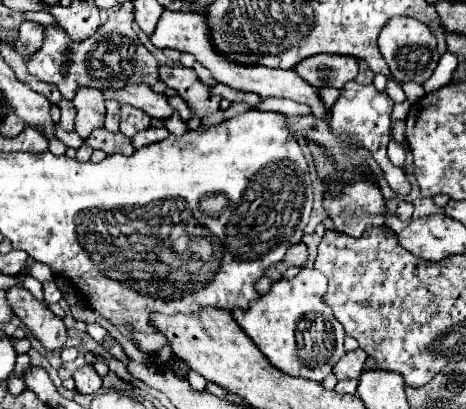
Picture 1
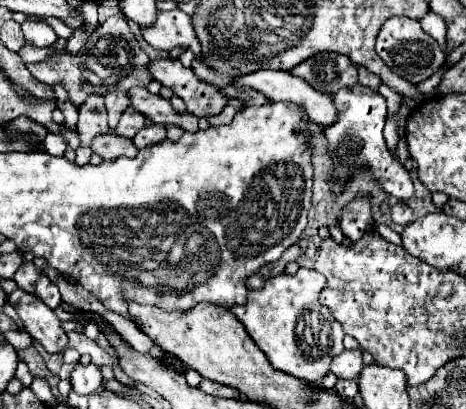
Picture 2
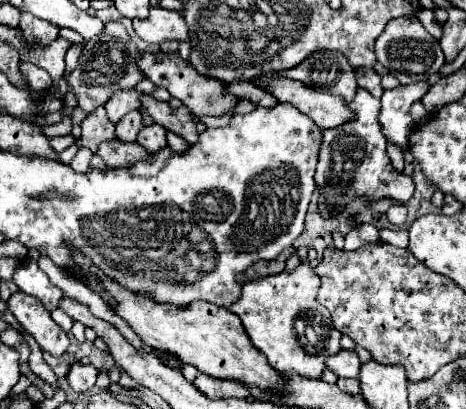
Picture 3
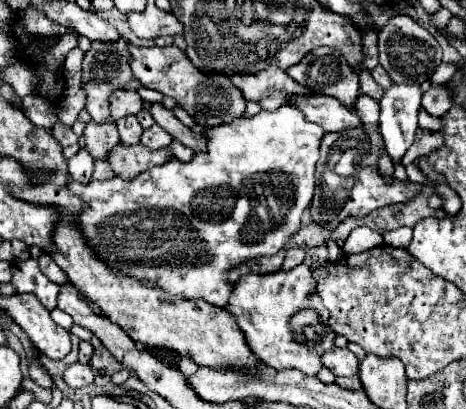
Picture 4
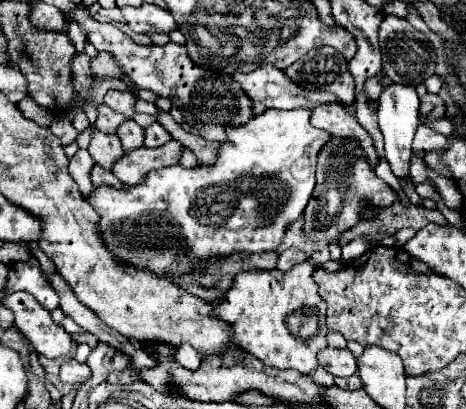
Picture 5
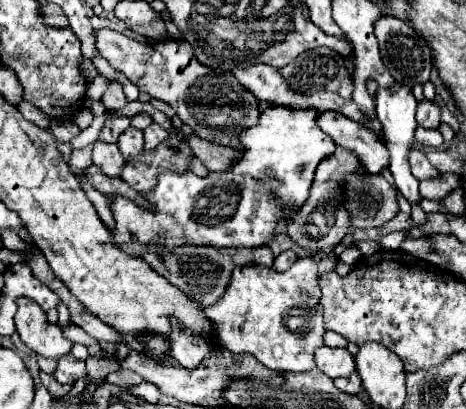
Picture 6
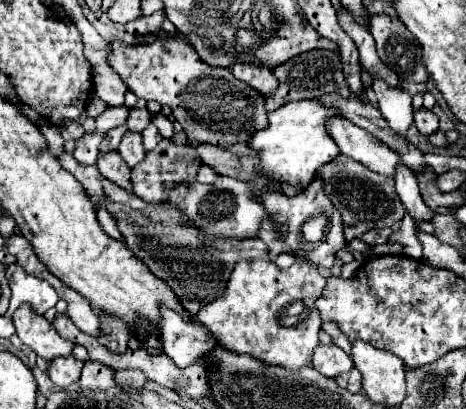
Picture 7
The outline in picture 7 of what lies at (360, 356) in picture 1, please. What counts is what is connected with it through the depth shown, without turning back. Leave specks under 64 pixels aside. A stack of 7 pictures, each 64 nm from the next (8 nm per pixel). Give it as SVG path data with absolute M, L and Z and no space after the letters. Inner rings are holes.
M330 344L330 346L318 346L314 350L312 368L316 368L320 374L324 374L328 378L336 378L338 374L350 372L354 368L354 362L344 350Z

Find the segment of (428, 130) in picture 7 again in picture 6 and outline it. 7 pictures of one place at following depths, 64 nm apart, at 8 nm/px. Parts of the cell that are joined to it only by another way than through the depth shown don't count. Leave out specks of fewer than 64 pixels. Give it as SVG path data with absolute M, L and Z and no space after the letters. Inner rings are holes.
M430 102L430 118L416 118L422 128L438 128L440 126L440 108L436 102Z

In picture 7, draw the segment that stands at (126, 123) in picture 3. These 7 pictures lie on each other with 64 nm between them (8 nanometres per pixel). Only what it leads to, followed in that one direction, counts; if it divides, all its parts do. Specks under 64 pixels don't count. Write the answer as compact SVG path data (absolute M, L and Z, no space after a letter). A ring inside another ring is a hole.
M126 132L124 138L122 138L122 144L120 144L120 150L118 152L124 158L124 162L130 168L134 168L146 156L146 150L142 146L142 136L136 134L136 132Z

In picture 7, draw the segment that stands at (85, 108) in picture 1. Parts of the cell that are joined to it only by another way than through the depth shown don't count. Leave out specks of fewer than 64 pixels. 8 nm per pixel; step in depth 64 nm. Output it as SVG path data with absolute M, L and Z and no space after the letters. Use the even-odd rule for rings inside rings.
M110 152L98 158L98 170L104 178L112 180L114 184L118 184L120 188L132 192L132 178L130 178L130 168L124 164L124 160L120 158L118 152Z

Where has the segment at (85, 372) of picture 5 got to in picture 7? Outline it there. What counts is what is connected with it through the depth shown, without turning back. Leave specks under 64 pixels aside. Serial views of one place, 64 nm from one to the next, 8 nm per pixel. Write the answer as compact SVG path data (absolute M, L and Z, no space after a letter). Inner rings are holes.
M68 356L68 358L54 358L54 360L50 360L48 376L50 376L50 380L54 382L54 386L66 388L68 384L78 382L82 366L84 366L84 364L78 362L78 360L74 360L72 356Z

